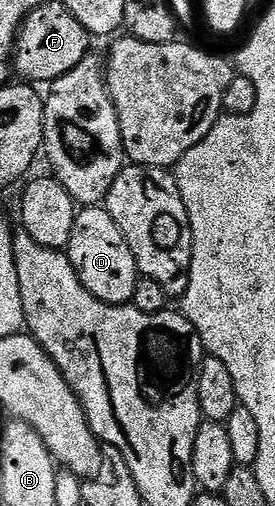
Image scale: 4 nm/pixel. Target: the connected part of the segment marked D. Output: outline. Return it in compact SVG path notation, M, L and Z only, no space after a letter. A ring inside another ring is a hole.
M97 205L77 210L74 233L70 233L66 254L74 265L76 276L87 291L94 293L94 297L107 303L131 304L138 278L134 253L130 253L130 245L126 245L122 229L114 225L114 217L110 217L107 206Z

